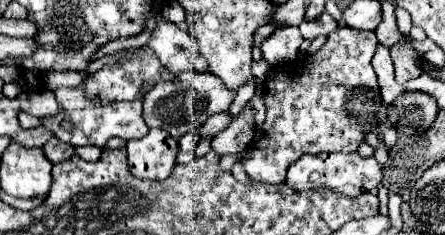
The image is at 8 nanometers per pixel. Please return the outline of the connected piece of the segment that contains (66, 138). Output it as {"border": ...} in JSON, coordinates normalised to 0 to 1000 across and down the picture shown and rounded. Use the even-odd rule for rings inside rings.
{"border":[[[178,357],[169,374],[133,374],[124,383],[128,434],[142,451],[142,485],[128,494],[110,494],[97,502],[97,536],[124,562],[124,587],[133,587],[137,604],[155,604],[164,621],[222,621],[236,630],[236,604],[245,587],[276,587],[281,604],[290,596],[308,596],[317,579],[326,579],[326,562],[335,562],[321,494],[317,494],[317,426],[321,400],[308,409],[299,434],[254,434],[240,451],[218,451],[209,443],[196,409],[191,409],[191,366]],[[142,511],[155,511],[164,528],[160,553],[146,553],[137,536]]]}

